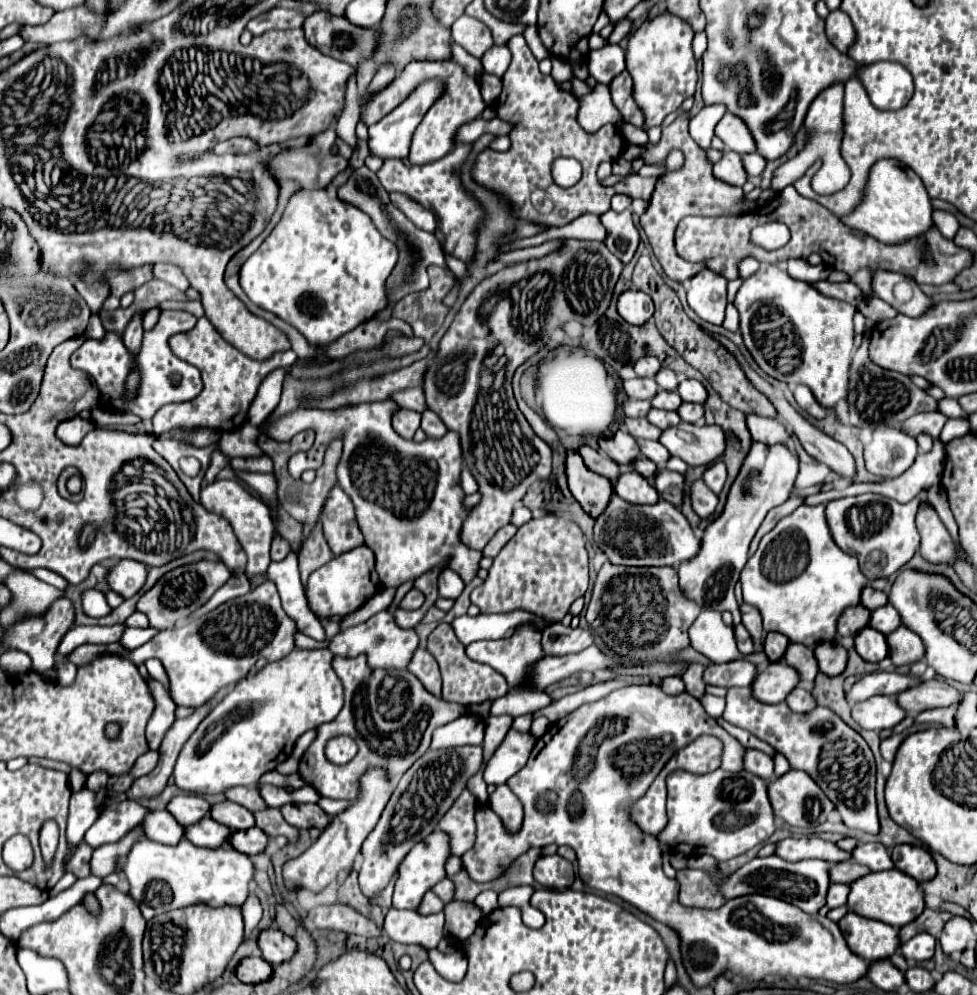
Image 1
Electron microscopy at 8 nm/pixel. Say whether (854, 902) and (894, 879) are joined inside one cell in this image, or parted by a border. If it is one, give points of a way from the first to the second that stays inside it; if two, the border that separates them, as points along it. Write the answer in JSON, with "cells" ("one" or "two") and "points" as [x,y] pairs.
{"cells":"one","points":[[861,889]]}

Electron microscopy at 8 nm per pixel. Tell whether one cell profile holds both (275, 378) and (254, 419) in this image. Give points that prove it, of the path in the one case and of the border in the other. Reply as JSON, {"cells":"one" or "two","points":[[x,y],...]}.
{"cells":"one","points":[[258,409]]}

